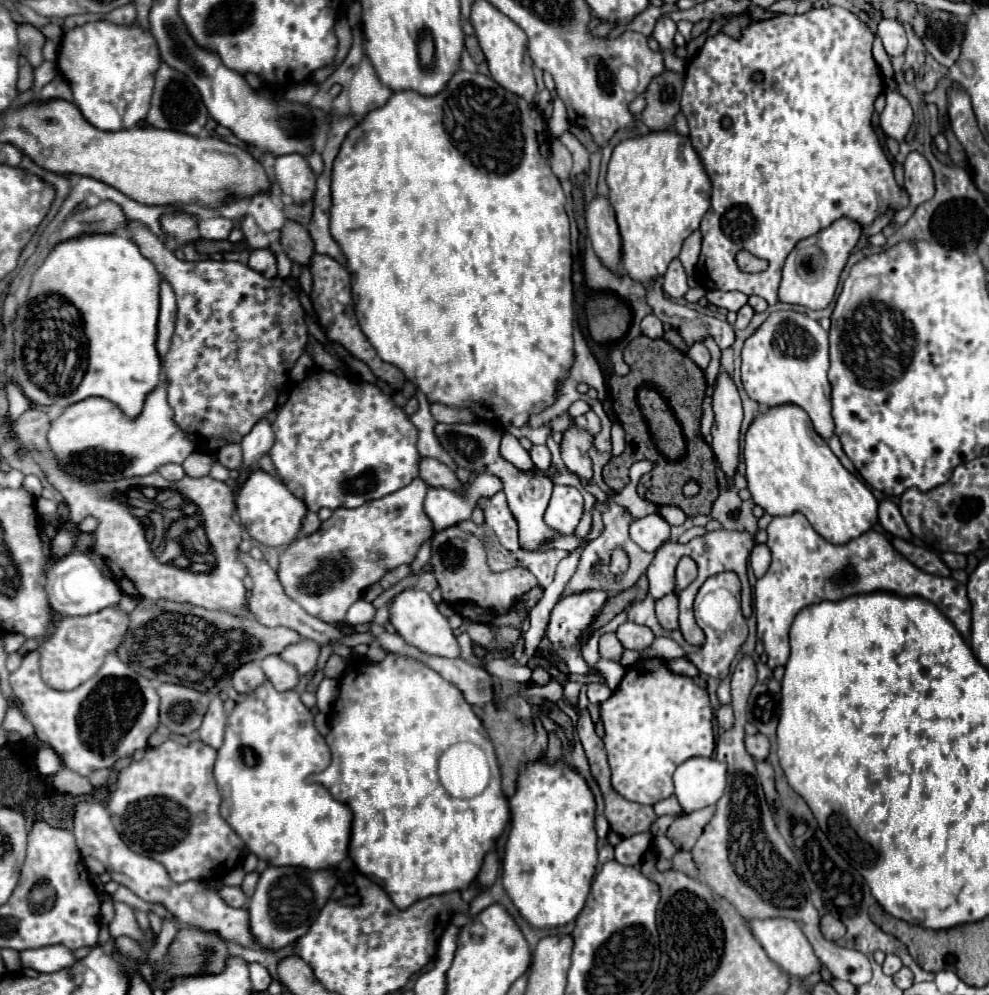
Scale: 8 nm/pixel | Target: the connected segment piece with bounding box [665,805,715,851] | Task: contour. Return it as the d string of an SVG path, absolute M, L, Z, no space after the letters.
M705 807L701 811L695 811L691 815L677 817L669 827L667 827L667 837L673 841L673 845L681 851L689 851L691 845L695 845L695 837L699 837L703 825L711 819L711 813L715 811L713 807Z

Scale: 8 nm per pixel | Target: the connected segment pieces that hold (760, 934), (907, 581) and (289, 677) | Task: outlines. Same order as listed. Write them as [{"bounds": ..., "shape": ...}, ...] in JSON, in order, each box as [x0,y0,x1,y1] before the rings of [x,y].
[{"bounds":[749,917,823,977],"shape":[[[775,917],[767,921],[749,921],[753,935],[783,971],[795,977],[809,977],[823,969],[807,937],[791,919]]]},{"bounds":[755,515,971,669],"shape":[[[801,515],[773,517],[767,527],[767,547],[771,551],[771,565],[767,573],[755,583],[755,613],[757,613],[757,639],[765,645],[771,669],[783,667],[789,657],[789,627],[791,619],[809,605],[821,601],[843,601],[853,595],[865,595],[875,591],[895,593],[899,597],[921,597],[933,603],[963,635],[969,639],[971,633],[971,603],[963,583],[951,577],[939,577],[915,569],[903,555],[895,553],[893,545],[885,535],[867,531],[845,545],[833,545],[825,541],[811,523]]]},{"bounds":[261,655,299,691],"shape":[[[271,655],[265,657],[261,661],[261,669],[265,673],[265,677],[271,681],[271,685],[277,691],[289,691],[297,685],[299,681],[299,673],[295,671],[293,665],[289,665],[287,661],[283,661],[279,655]]]}]

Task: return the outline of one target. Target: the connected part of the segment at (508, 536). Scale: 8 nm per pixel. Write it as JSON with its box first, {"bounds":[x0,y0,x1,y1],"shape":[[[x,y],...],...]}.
{"bounds":[483,491,520,551],"shape":[[[503,491],[491,497],[483,511],[485,511],[485,523],[495,531],[501,545],[509,551],[517,551],[520,548],[518,525],[509,510]]]}

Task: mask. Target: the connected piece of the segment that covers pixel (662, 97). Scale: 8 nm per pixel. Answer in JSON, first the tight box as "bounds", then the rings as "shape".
{"bounds":[641,71,683,131],"shape":[[[665,71],[663,75],[655,77],[649,87],[647,87],[647,107],[641,113],[641,121],[651,129],[651,131],[667,131],[673,129],[675,115],[681,111],[679,101],[681,101],[681,91],[683,91],[683,75]]]}

